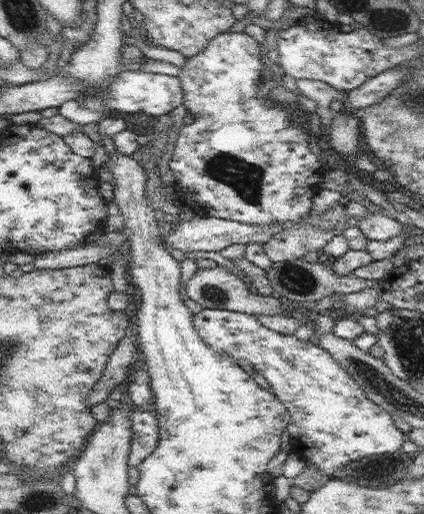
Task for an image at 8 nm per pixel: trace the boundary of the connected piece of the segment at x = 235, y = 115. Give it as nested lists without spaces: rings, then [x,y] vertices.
[[[241,32],[222,33],[213,38],[208,46],[196,56],[186,57],[186,66],[180,68],[180,74],[177,76],[182,83],[183,93],[185,94],[183,104],[188,109],[188,114],[194,116],[194,121],[189,124],[183,124],[180,127],[179,136],[176,138],[174,154],[170,160],[170,170],[174,174],[175,182],[184,190],[184,202],[189,209],[198,212],[202,216],[223,218],[231,221],[238,221],[246,224],[270,225],[274,226],[284,221],[294,221],[311,212],[313,196],[321,189],[321,180],[323,177],[322,166],[318,163],[318,158],[310,151],[308,147],[309,129],[306,112],[297,104],[277,103],[268,99],[265,91],[262,89],[260,81],[260,71],[262,70],[261,48],[259,43],[248,34]]]

